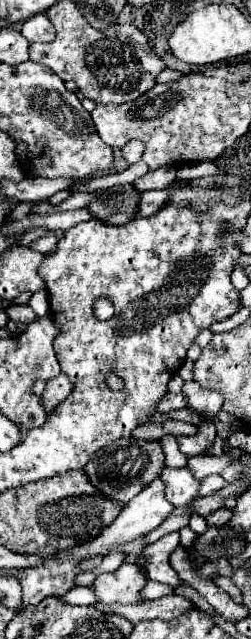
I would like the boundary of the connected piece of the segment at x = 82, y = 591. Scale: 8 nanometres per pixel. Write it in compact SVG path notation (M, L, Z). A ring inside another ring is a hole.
M76 587L72 591L68 591L68 595L62 597L66 603L70 605L92 605L92 603L98 603L92 587Z

